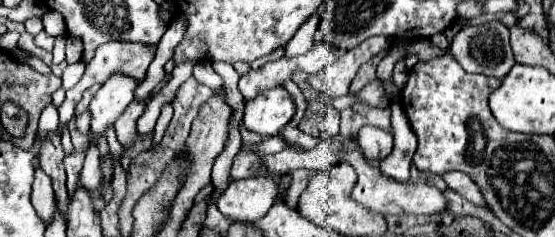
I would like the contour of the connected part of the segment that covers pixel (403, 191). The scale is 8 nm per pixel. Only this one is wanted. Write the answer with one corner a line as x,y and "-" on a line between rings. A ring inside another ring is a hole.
348,153
346,161
350,161
350,165
358,173
358,181
354,185
352,199
358,205
362,205
362,207
366,207
370,211
376,211
376,213
382,213
382,215
404,215
404,213
418,215
418,213
438,213
438,211
446,209
444,195
436,187
432,187
432,185
400,183
400,181
394,181
390,177
384,177
374,165
364,161
358,153

